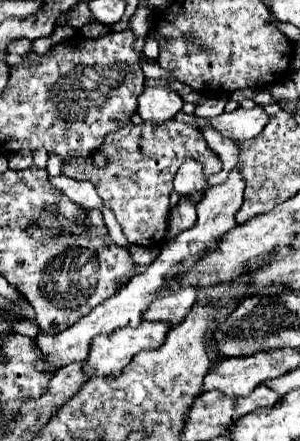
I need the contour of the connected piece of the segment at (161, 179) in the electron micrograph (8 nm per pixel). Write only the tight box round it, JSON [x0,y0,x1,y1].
[63,120,221,248]

